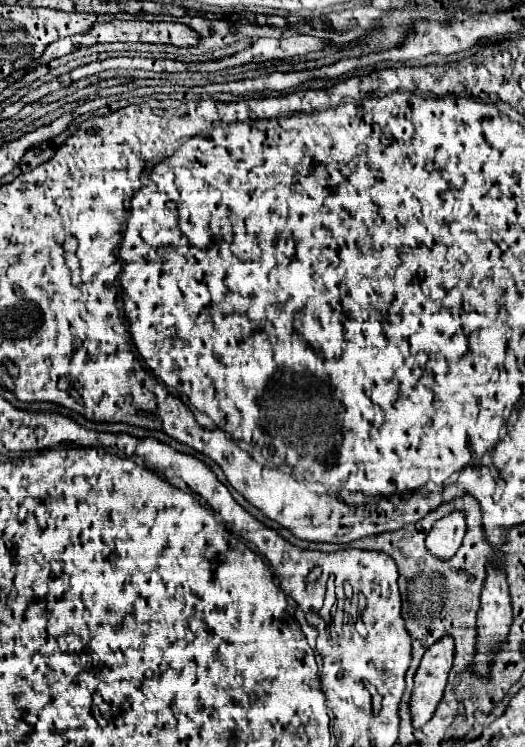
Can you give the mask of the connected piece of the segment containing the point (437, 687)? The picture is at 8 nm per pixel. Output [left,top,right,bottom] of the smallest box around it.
[410,637,454,729]

